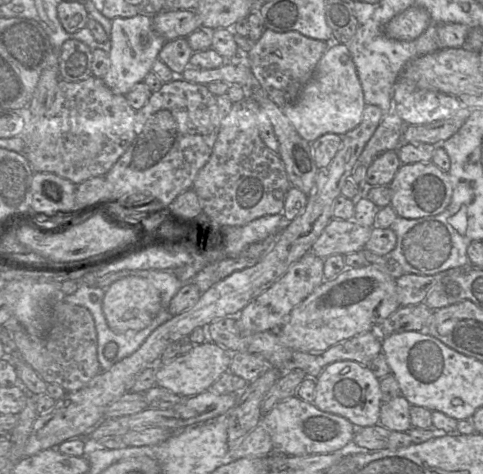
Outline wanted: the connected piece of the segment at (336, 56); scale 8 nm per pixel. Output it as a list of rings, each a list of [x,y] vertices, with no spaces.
[[[332,42],[296,100],[281,108],[299,135],[312,143],[326,133],[342,136],[354,129],[362,120],[365,105],[363,90],[347,44]]]

